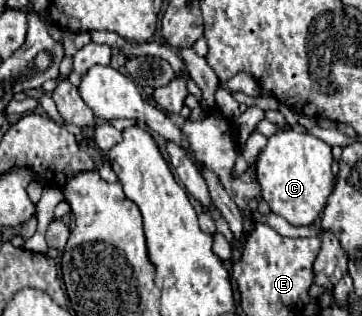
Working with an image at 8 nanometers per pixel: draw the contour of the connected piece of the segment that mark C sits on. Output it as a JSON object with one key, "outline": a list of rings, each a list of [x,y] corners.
{"outline":[[[281,131],[271,135],[267,147],[257,159],[257,179],[263,189],[263,199],[275,215],[287,219],[293,227],[311,225],[323,211],[325,201],[333,191],[335,177],[331,165],[331,145],[317,137],[297,131]]]}

